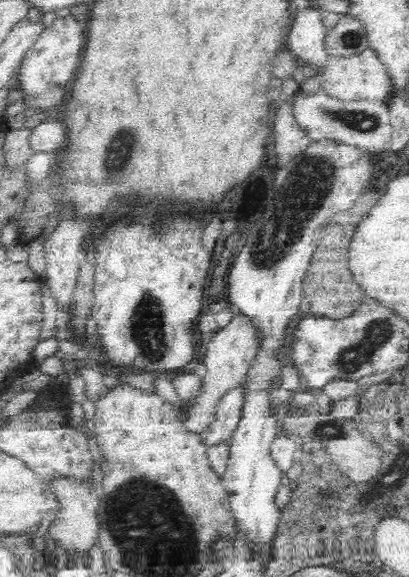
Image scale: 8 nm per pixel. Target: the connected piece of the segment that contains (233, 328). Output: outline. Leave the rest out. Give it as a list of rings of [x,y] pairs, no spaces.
[[[242,312],[237,313],[225,327],[221,327],[206,338],[204,365],[207,375],[203,382],[204,392],[197,403],[189,405],[183,417],[186,427],[191,432],[200,436],[210,427],[209,425],[214,420],[215,406],[222,393],[225,393],[231,386],[238,384],[246,376],[254,364],[258,352],[262,349],[262,342],[265,339],[264,332],[254,322],[254,318]]]

